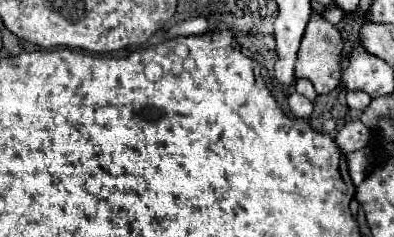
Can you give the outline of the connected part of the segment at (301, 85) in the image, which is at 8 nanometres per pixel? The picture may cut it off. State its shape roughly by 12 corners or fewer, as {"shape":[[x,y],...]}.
{"shape":[[297,79],[297,93],[315,103],[317,93],[307,79]]}

